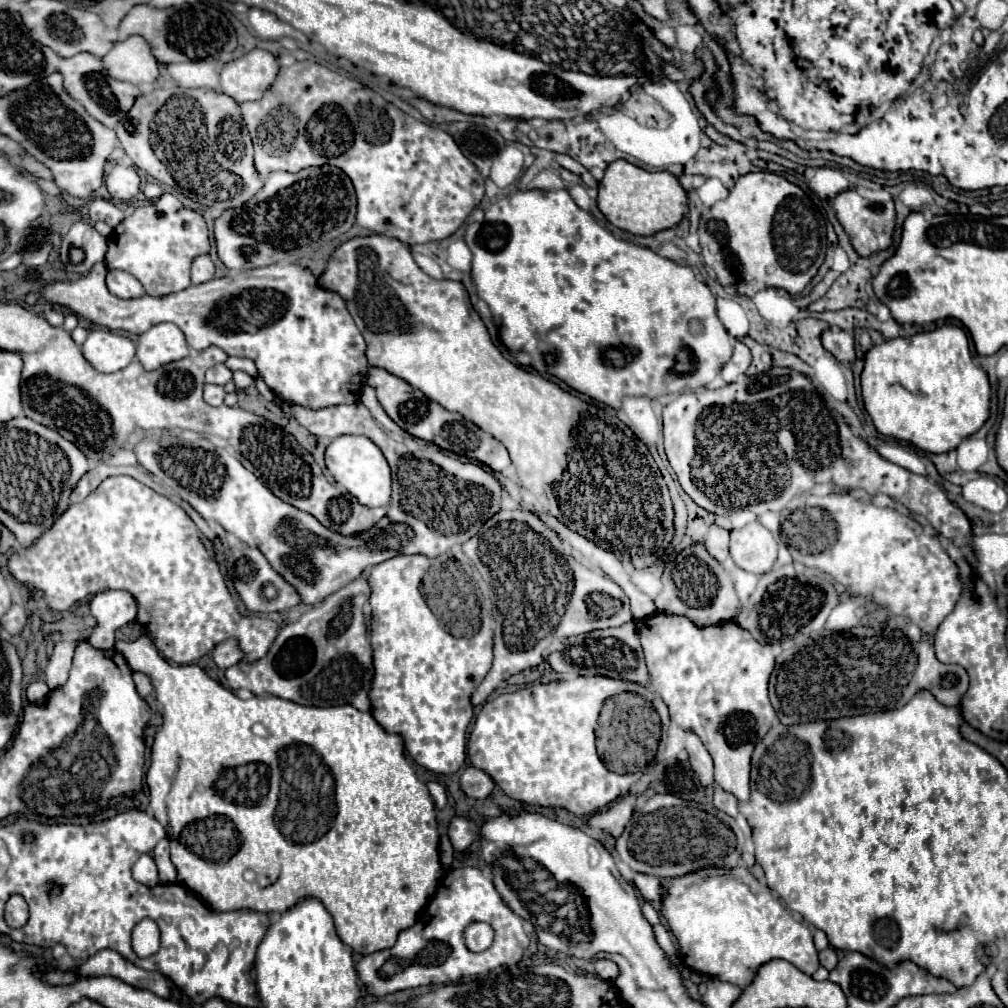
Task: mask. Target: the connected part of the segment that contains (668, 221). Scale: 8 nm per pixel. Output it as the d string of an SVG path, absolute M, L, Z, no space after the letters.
M616 159L610 163L604 171L604 179L598 185L598 209L612 225L634 235L654 235L662 229L678 225L686 213L686 205L686 191L672 173L650 173L628 163L626 159Z

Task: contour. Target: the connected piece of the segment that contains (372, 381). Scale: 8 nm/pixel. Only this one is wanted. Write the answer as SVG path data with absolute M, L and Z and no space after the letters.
M370 367L368 375L366 375L366 383L370 387L374 387L376 397L380 401L380 405L384 407L384 411L388 413L388 417L396 425L400 425L404 431L408 431L410 435L420 437L420 439L430 441L430 443L436 443L438 447L454 451L458 455L466 455L466 457L478 459L480 463L488 465L492 471L504 471L510 465L510 455L508 455L506 447L498 439L494 439L492 435L488 435L480 427L476 427L474 423L466 421L462 415L446 411L442 405L430 401L428 397L424 397L422 391L414 389L406 381L390 375L384 369Z

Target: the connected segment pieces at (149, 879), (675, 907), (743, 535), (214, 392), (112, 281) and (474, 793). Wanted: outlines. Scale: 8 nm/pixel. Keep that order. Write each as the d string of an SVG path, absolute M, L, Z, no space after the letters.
M142 855L134 867L132 867L132 873L134 873L134 879L142 885L148 885L148 887L154 887L158 885L158 869L156 869L156 863L150 855Z
M744 865L734 871L712 867L712 871L688 877L694 881L692 885L690 881L684 883L684 877L678 877L668 887L668 897L662 899L662 913L678 939L680 957L684 965L688 963L688 969L746 989L756 971L772 959L790 961L806 975L812 975L820 967L810 929L796 921Z
M758 521L730 531L730 555L738 567L750 573L768 573L774 567L778 539Z
M206 385L204 387L204 401L208 405L222 405L224 395L226 395L226 391L220 385Z
M110 271L106 277L106 285L108 291L120 299L136 299L144 295L142 283L138 283L138 279L134 279L126 271Z
M466 766L464 776L460 779L460 786L468 797L484 799L484 797L488 797L492 793L494 781L484 771L480 771L480 769L473 766Z

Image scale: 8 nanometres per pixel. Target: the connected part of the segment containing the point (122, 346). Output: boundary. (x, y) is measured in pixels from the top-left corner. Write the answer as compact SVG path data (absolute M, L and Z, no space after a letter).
M104 329L90 331L86 343L82 345L82 353L86 361L100 373L120 371L136 359L136 347L128 337Z

